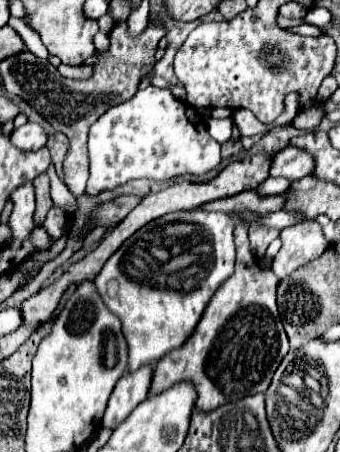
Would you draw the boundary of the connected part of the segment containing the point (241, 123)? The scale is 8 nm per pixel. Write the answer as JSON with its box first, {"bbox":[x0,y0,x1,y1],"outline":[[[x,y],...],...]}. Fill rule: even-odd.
{"bbox":[234,108,270,136],"outline":[[[242,108],[234,112],[234,124],[240,132],[240,136],[254,136],[254,134],[266,134],[270,130],[270,124],[262,124],[258,122],[258,118],[254,118],[254,114],[250,114],[250,110]]]}

